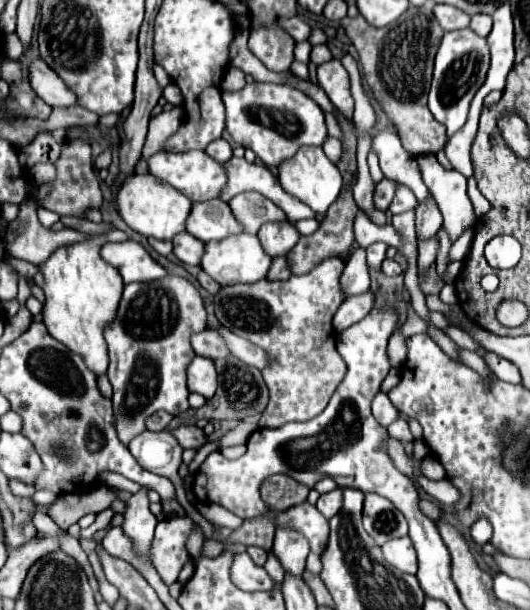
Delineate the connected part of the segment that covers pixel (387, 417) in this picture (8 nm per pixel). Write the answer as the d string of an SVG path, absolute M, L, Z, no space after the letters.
M378 391L378 393L374 395L374 399L372 399L372 415L374 415L376 421L378 421L380 425L384 425L384 427L388 427L394 419L398 419L396 407L390 403L388 395L382 393L382 391Z

